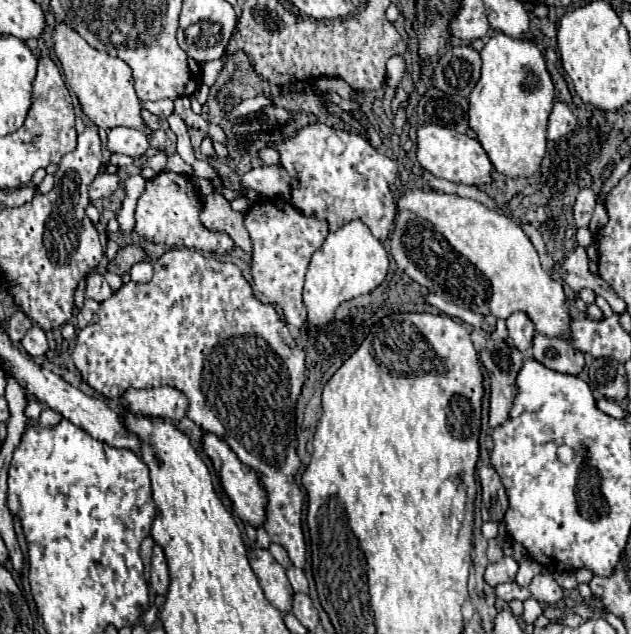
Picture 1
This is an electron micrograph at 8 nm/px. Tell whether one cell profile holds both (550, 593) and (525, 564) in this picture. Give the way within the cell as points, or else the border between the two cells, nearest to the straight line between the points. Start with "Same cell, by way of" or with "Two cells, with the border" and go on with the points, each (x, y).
Two cells, with the border (528, 588), (530, 586), (530, 583), (532, 582), (532, 579), (534, 579), (536, 575), (545, 574), (546, 571)

